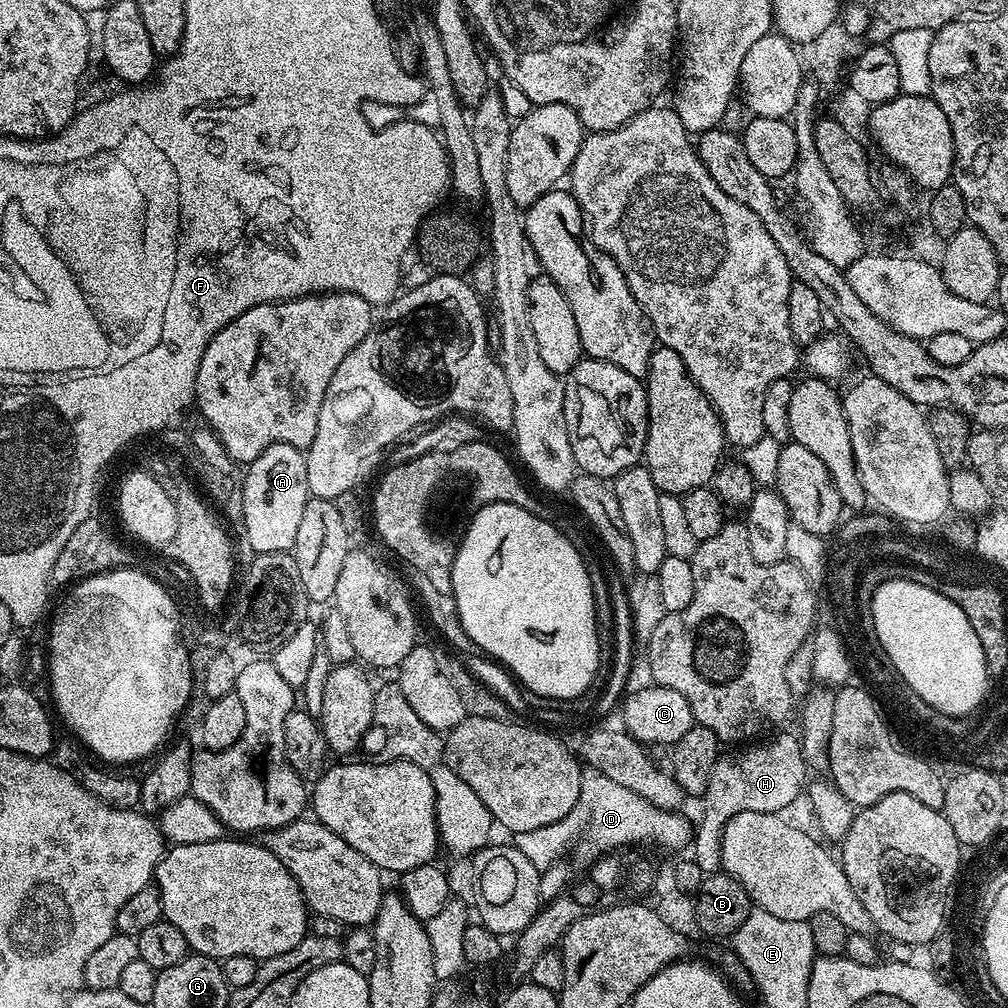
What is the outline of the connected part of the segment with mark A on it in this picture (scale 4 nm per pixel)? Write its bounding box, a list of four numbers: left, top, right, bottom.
[242,444,310,553]

